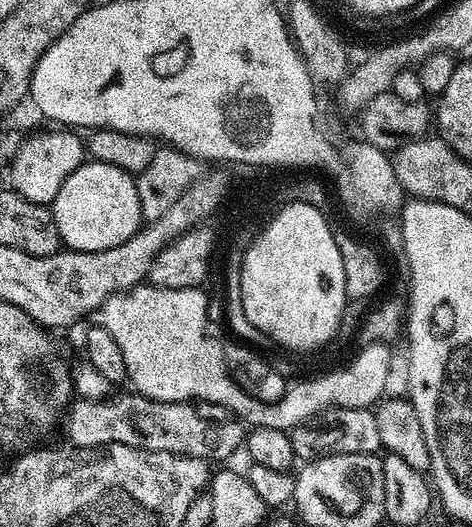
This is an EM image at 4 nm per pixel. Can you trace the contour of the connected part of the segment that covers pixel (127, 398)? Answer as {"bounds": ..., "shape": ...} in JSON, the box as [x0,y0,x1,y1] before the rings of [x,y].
{"bounds":[66,391,246,463],"shape":[[[127,391],[121,397],[109,395],[98,401],[85,401],[76,399],[71,402],[66,413],[66,425],[68,421],[68,437],[73,441],[76,449],[96,449],[100,445],[129,445],[139,449],[149,449],[159,453],[173,453],[183,457],[202,459],[209,463],[224,461],[236,448],[243,446],[246,441],[246,429],[239,420],[233,419],[230,422],[211,422],[202,419],[196,413],[195,404],[187,401],[178,403],[162,403],[141,393]]]}

